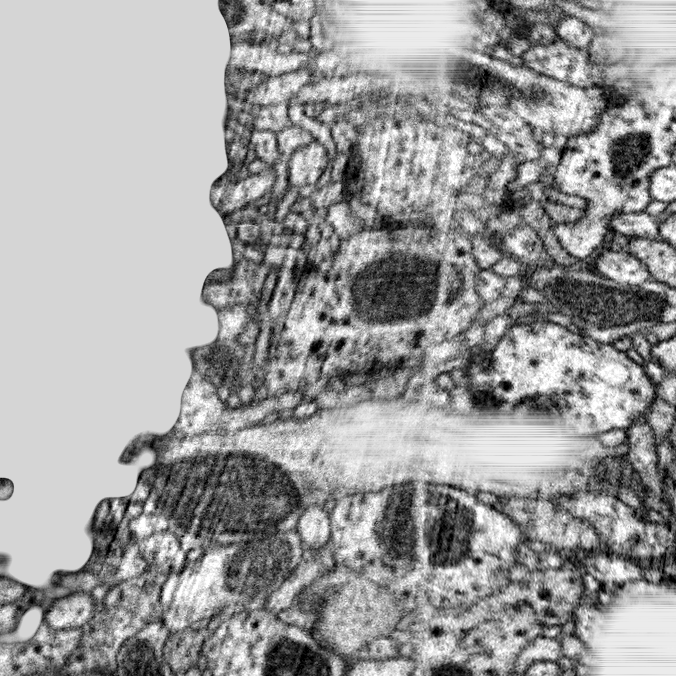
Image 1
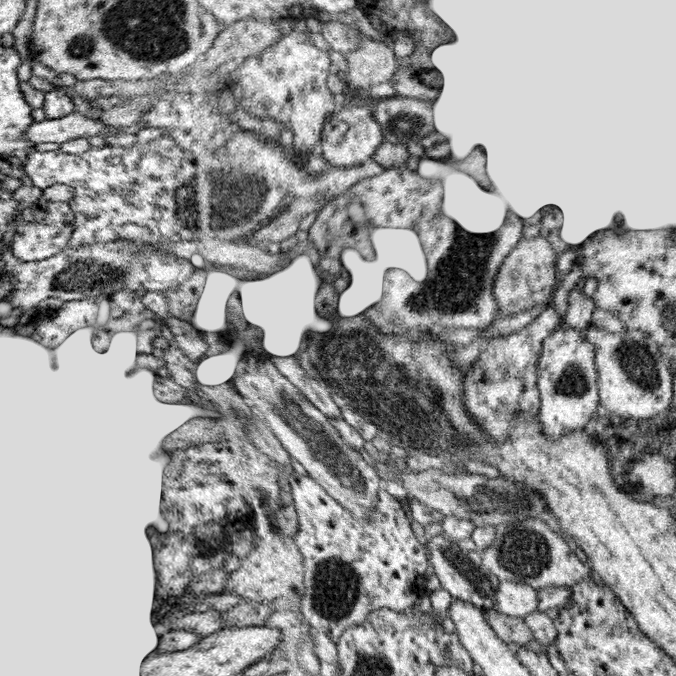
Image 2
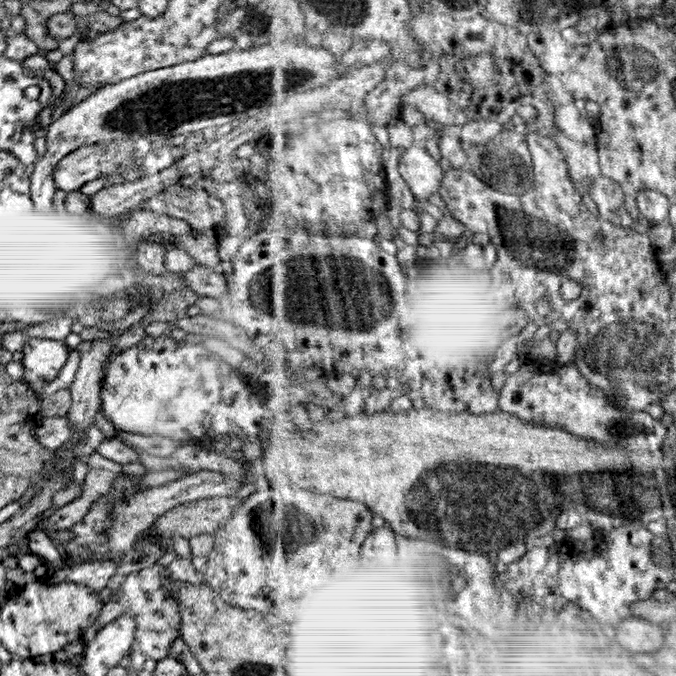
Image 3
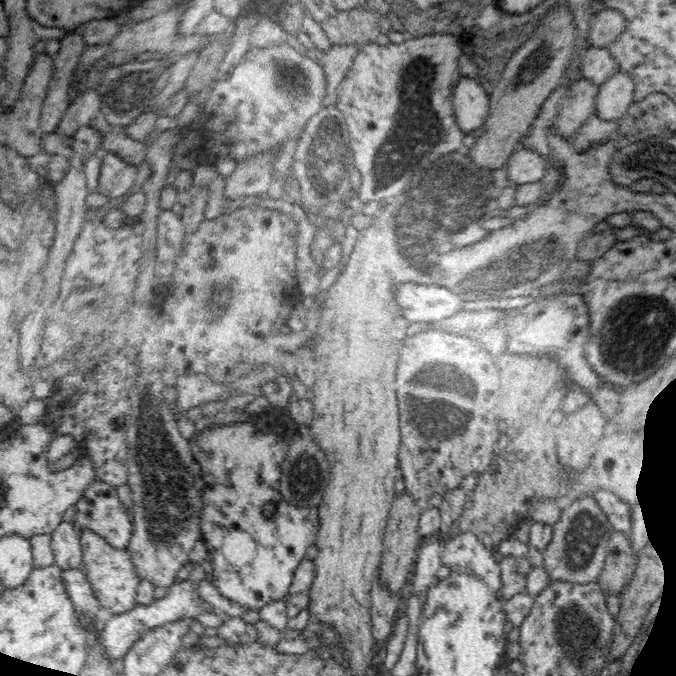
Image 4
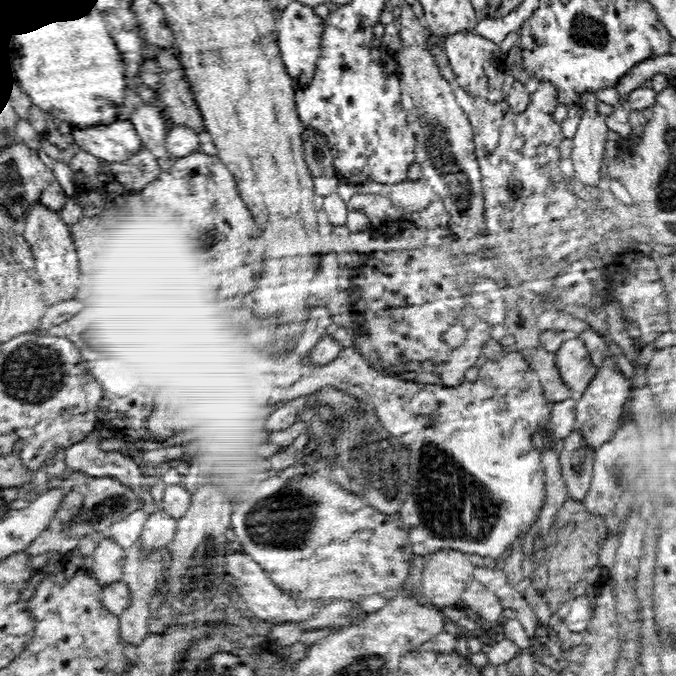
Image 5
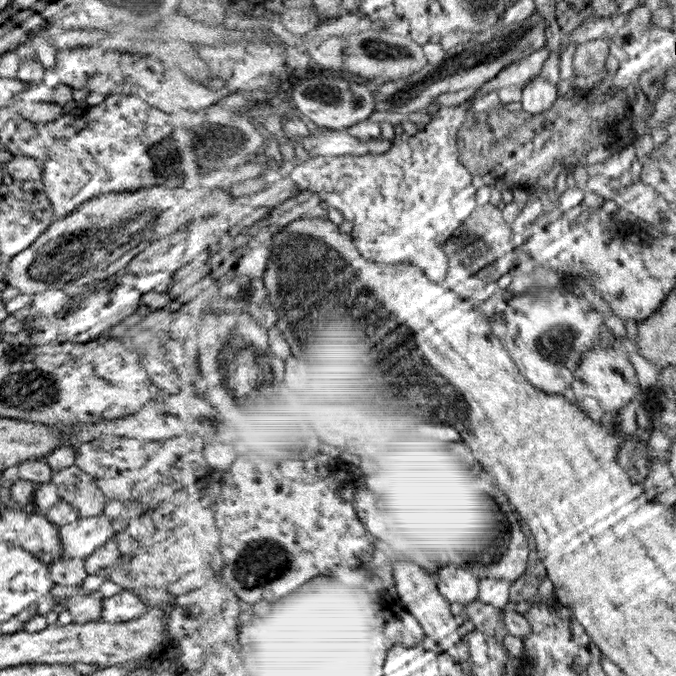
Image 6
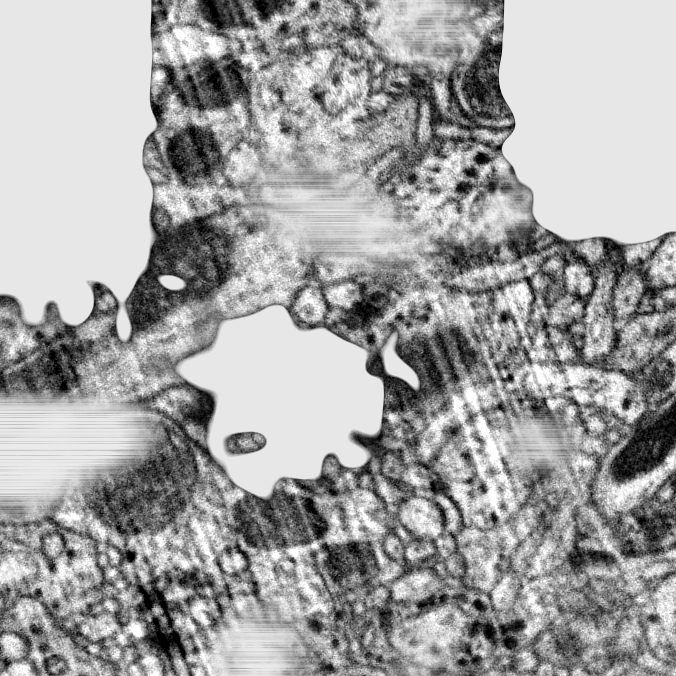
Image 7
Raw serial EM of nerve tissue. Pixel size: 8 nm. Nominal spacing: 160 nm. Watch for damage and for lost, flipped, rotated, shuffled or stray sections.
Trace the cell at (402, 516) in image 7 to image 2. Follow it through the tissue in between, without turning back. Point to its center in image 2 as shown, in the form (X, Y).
(354, 137)

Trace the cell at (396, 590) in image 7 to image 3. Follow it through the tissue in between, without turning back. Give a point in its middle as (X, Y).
(438, 109)

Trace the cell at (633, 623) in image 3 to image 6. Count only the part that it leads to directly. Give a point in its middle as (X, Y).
(453, 584)

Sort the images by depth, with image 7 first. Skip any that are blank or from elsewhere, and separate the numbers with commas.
7, 3, 1, 4, 5, 2, 6

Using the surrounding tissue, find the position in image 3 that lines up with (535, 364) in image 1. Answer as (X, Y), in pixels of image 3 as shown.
(174, 368)

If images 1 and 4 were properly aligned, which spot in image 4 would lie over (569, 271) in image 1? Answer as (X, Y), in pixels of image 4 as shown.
(136, 474)

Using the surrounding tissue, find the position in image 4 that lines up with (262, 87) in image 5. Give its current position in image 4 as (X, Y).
(333, 556)

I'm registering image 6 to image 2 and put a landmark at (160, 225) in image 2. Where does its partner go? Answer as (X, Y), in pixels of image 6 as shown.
(141, 184)

